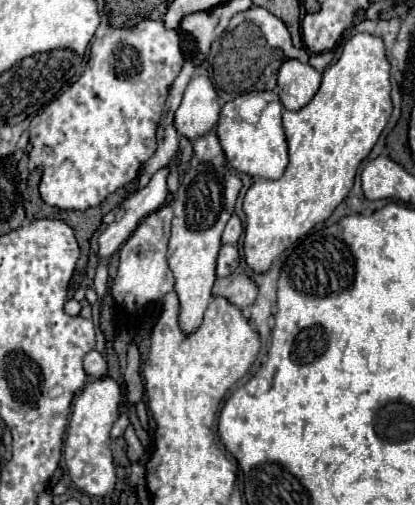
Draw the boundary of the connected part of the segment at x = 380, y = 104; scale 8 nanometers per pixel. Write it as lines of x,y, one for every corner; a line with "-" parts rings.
356,33
342,47
340,59
326,67
322,73
322,85
314,99
298,111
284,111
282,123
288,141
290,163
286,173
276,181
256,181
244,197
246,213
246,235
244,235
244,257
246,263
256,271
268,271
272,261
284,253
298,237
306,235
316,223
326,221
332,211
346,199
354,185
354,177
362,159
368,157
376,145
386,121
392,113
390,101
390,63
386,59
384,39
378,35

